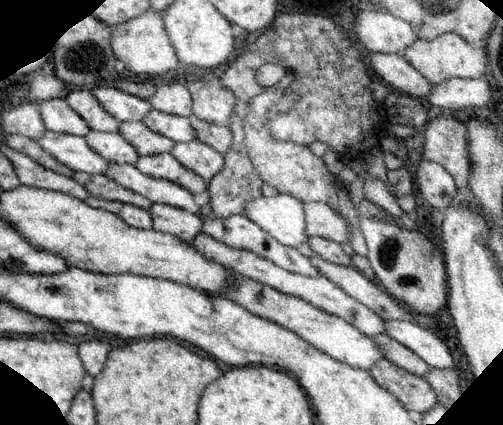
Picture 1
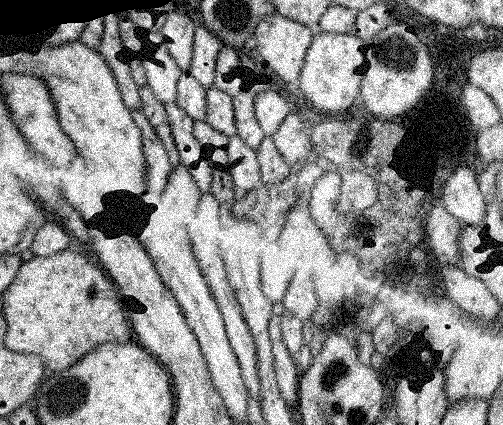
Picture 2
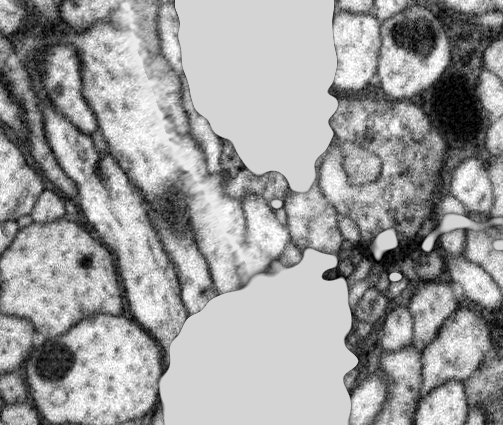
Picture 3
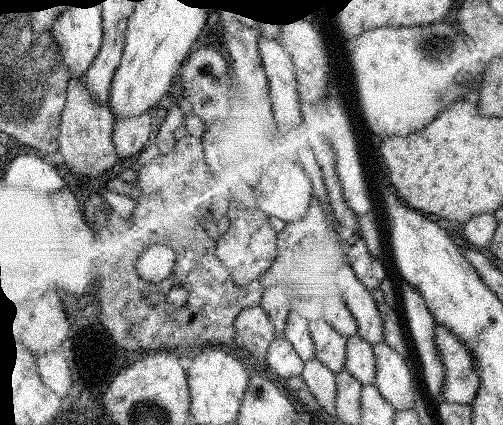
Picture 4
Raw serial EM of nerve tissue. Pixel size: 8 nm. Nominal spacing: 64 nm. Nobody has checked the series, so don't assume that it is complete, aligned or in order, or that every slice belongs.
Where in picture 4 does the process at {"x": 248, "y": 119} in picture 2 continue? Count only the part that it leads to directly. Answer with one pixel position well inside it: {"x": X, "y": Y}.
{"x": 296, "y": 332}

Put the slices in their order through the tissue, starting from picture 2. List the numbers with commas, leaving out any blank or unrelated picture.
2, 3, 1, 4

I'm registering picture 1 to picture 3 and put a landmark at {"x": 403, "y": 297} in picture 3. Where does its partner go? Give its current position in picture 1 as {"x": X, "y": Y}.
{"x": 411, "y": 157}

